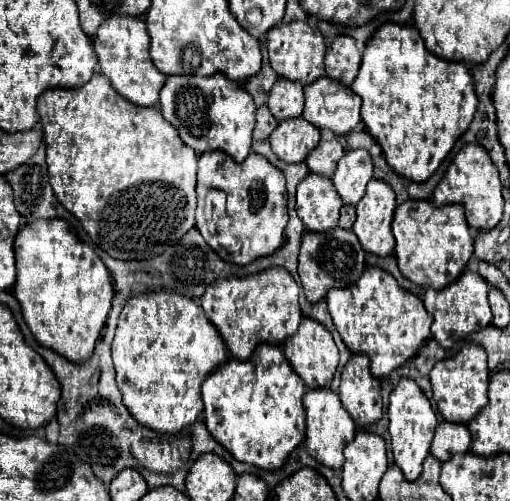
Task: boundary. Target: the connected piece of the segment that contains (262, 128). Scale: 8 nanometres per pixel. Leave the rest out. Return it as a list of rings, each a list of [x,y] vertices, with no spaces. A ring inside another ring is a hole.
[[[263,105],[257,109],[257,125],[255,125],[255,131],[253,131],[253,139],[255,141],[265,141],[269,139],[269,135],[273,133],[273,129],[277,127],[279,123],[275,121],[275,117],[271,115],[269,107]]]

